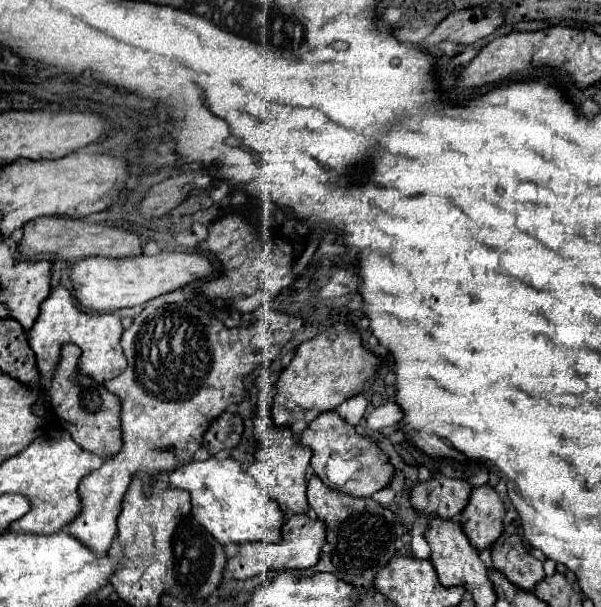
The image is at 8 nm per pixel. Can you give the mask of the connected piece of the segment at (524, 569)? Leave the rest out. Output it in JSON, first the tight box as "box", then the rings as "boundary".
{"box":[492,523,544,591],"boundary":[[[510,523],[500,539],[492,545],[492,567],[504,573],[512,583],[530,591],[544,579],[542,561],[536,559],[514,523]]]}

